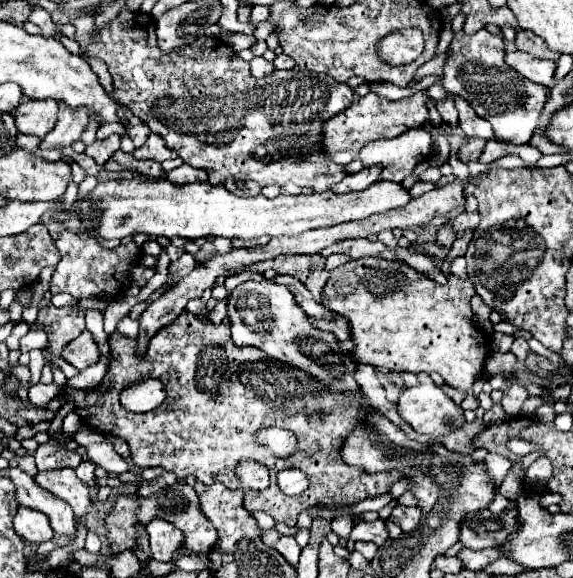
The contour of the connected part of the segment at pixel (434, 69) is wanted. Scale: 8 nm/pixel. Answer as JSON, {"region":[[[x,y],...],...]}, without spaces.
{"region":[[[448,51],[436,55],[432,61],[428,61],[426,65],[422,65],[422,67],[416,71],[416,79],[410,81],[410,87],[414,87],[414,85],[416,85],[422,77],[426,77],[426,75],[440,75],[440,73],[442,73],[442,67],[444,67],[444,63],[446,63],[446,59],[448,59]]]}

